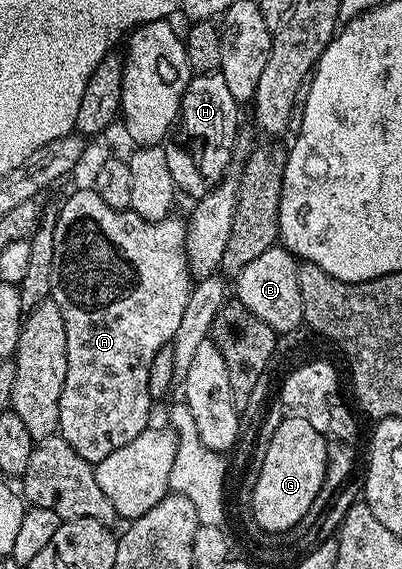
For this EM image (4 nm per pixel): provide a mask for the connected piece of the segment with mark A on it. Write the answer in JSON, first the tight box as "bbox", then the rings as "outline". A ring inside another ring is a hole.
{"bbox":[51,186,195,466],"outline":[[[89,186],[82,192],[71,193],[66,198],[57,220],[55,219],[55,262],[51,274],[51,299],[55,306],[59,306],[59,314],[63,314],[63,326],[67,330],[67,382],[63,382],[63,394],[59,394],[59,434],[69,443],[71,450],[75,450],[75,454],[79,454],[79,458],[83,458],[88,464],[96,466],[121,446],[135,441],[139,434],[143,434],[145,429],[150,427],[149,411],[155,408],[155,401],[147,390],[147,373],[151,370],[155,354],[159,354],[165,344],[172,344],[195,285],[189,272],[189,255],[185,252],[186,227],[186,221],[182,217],[180,220],[177,214],[164,216],[161,220],[144,220],[132,210],[107,206],[107,202],[103,202],[97,191]]]}

